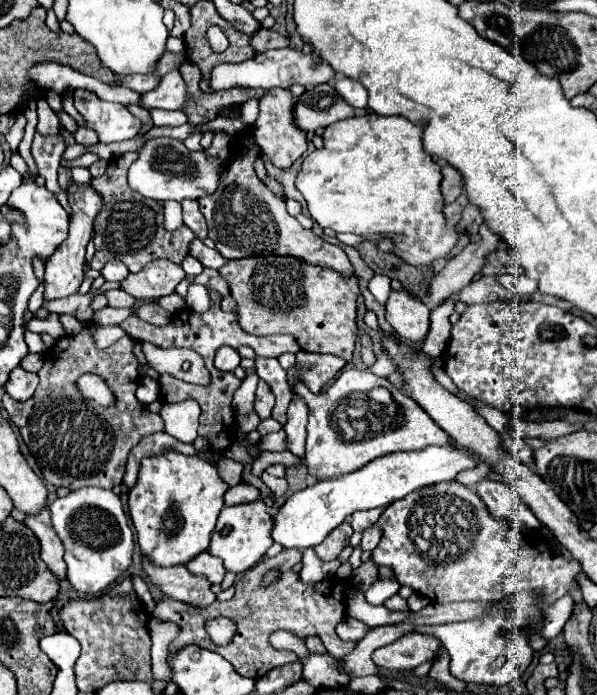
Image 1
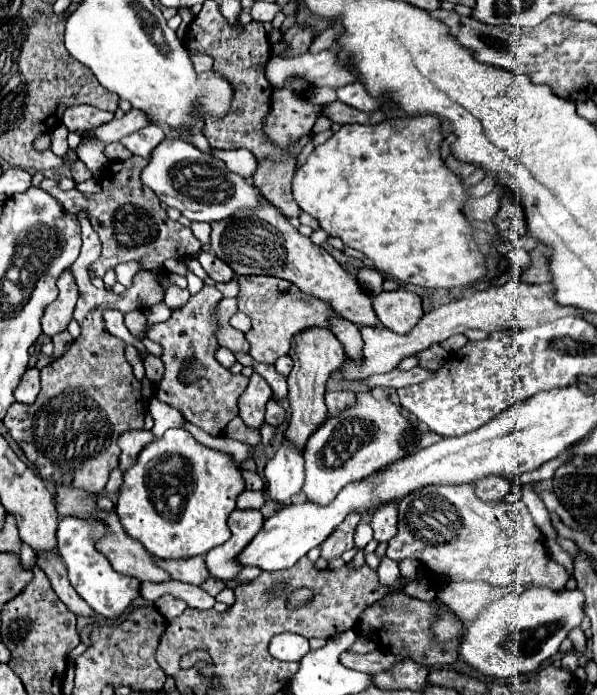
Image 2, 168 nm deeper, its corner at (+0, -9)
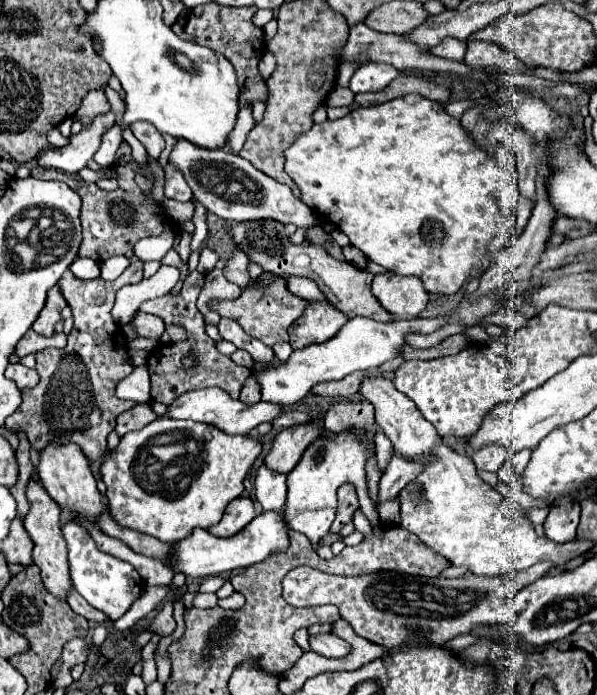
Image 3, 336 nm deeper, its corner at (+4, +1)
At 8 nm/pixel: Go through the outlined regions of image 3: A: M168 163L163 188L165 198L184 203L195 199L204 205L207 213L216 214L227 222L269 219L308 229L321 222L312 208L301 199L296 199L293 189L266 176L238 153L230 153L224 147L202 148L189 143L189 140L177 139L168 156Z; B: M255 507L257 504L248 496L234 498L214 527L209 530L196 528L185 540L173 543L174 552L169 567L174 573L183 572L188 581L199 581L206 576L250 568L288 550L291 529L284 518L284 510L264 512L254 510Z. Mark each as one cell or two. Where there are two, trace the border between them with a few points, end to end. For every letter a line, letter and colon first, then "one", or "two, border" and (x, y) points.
A: two, border (169, 165), (183, 176), (193, 198)
B: two, border (258, 511), (238, 533), (230, 537), (218, 537), (208, 531)

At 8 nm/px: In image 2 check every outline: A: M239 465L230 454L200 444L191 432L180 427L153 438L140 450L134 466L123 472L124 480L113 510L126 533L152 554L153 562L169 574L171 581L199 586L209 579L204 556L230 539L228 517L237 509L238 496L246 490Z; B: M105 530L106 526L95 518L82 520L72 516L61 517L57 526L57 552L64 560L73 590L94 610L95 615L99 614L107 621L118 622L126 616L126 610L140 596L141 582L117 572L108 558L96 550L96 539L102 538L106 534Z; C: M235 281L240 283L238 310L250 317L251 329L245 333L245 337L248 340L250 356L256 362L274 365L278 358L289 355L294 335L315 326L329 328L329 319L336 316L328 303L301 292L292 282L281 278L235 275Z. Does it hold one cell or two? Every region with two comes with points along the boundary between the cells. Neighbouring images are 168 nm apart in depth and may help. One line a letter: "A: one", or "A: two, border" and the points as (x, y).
A: two, border (203, 556), (201, 554), (169, 559), (153, 557)
B: one
C: one

